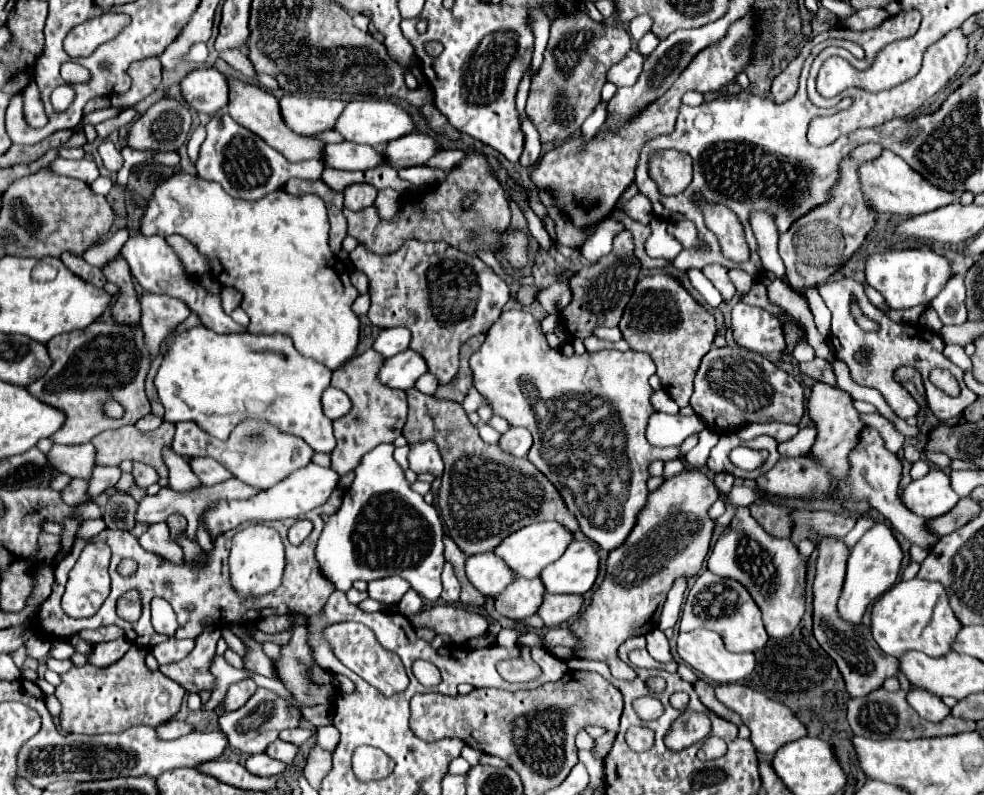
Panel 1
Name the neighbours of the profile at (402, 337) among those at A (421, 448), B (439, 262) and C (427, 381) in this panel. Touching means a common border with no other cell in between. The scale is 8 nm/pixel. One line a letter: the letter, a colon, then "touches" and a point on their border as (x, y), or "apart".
A: apart
B: touches (398, 326)
C: apart

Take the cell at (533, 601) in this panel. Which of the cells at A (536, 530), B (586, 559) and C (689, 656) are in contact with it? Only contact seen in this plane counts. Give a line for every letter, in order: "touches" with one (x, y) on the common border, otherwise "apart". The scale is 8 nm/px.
A: touches (528, 578)
B: touches (542, 583)
C: apart

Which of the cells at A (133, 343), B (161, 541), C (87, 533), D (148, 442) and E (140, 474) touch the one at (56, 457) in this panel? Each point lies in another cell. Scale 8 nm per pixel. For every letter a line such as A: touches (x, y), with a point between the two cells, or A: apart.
A: touches (72, 444)
B: apart
C: apart
D: touches (95, 452)
E: apart

